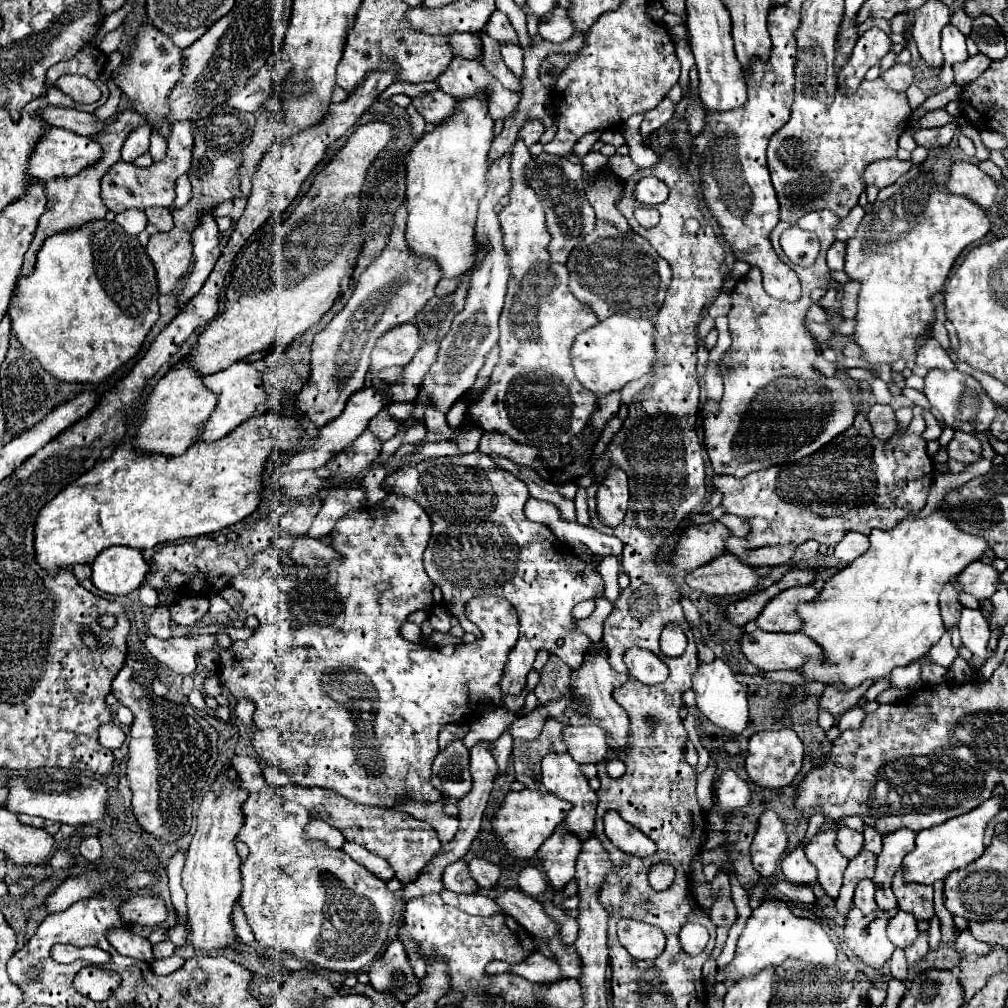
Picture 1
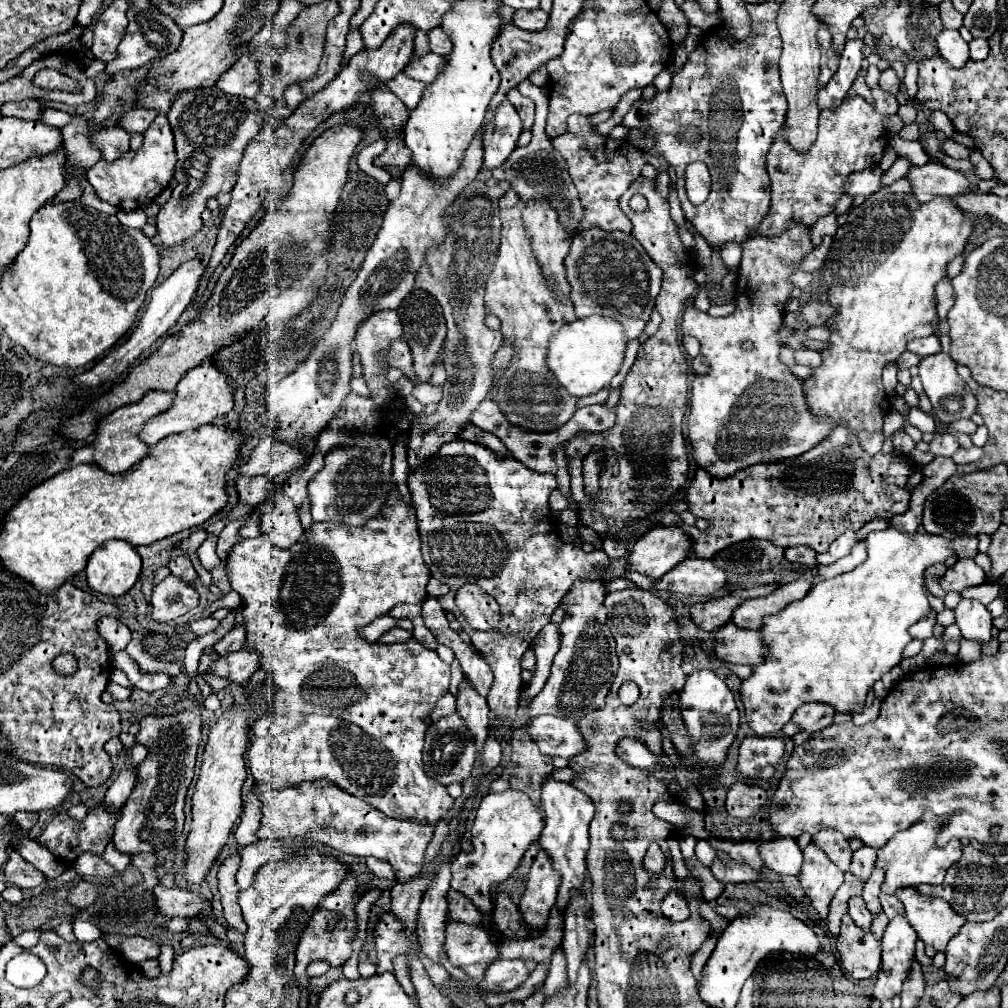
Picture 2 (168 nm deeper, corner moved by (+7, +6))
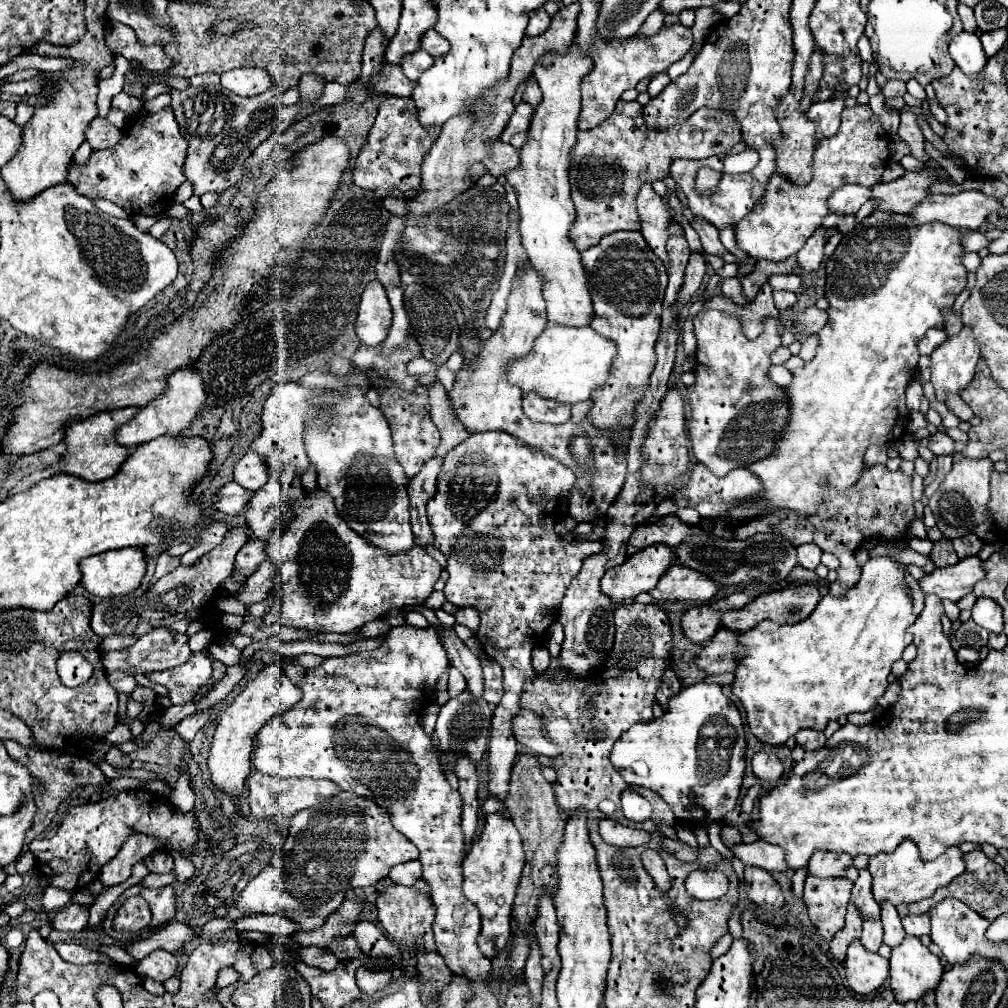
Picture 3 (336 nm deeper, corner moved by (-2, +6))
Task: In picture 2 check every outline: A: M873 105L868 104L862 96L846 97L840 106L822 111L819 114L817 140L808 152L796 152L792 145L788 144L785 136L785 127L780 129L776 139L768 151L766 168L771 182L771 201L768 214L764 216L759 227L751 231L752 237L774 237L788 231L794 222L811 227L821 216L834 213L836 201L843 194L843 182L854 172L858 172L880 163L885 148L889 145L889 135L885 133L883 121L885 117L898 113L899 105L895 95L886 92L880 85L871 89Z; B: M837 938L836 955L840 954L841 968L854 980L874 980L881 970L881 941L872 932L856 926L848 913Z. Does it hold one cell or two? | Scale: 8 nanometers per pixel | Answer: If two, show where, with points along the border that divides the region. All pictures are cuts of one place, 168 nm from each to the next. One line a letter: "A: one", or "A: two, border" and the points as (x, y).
A: one
B: one

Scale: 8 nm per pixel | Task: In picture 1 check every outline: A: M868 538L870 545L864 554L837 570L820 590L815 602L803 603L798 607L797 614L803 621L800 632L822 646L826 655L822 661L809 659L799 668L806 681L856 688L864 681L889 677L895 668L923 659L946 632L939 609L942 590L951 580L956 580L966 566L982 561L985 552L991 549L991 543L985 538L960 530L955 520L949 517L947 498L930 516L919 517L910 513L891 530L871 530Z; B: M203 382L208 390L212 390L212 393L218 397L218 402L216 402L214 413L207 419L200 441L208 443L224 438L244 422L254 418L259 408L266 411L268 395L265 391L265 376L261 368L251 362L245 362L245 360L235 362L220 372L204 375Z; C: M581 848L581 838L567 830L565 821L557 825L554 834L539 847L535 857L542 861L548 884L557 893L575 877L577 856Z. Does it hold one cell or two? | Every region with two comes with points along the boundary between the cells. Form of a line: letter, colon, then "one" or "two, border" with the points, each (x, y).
A: one
B: one
C: one

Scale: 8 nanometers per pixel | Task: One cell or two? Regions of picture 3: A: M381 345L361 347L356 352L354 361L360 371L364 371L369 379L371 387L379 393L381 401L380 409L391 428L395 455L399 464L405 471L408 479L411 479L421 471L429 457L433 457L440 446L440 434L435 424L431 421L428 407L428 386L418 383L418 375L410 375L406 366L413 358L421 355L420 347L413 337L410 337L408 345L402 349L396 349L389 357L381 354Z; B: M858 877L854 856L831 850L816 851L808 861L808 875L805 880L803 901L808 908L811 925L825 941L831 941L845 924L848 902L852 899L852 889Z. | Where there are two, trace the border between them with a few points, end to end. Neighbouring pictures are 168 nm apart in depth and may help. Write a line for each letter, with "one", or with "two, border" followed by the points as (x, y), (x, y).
A: one
B: two, border (808, 873), (813, 873), (820, 877), (840, 876), (848, 878), (853, 882)

